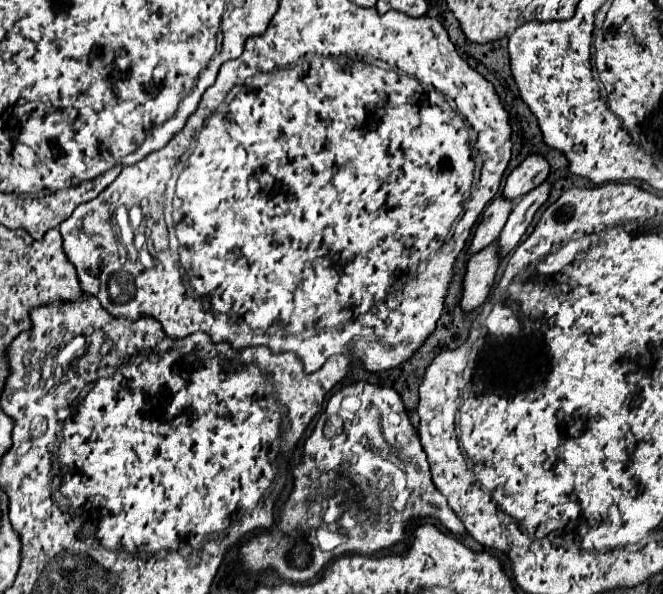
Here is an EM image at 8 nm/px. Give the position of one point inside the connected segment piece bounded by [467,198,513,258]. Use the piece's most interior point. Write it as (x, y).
(495, 215)

